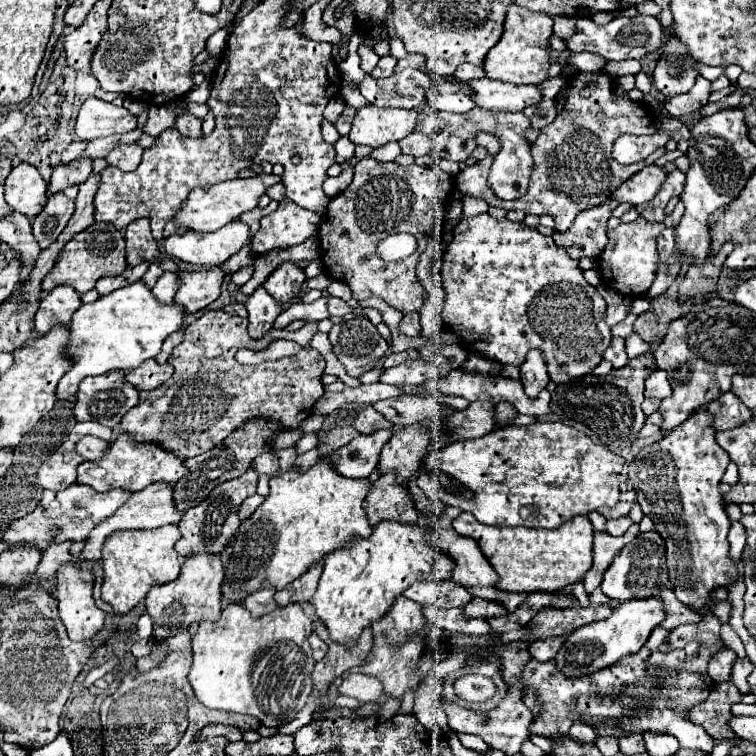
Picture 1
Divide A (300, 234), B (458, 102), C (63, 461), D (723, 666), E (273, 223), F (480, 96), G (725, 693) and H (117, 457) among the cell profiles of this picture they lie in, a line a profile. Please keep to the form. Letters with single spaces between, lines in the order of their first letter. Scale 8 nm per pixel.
A E
B
C
D
F
G
H

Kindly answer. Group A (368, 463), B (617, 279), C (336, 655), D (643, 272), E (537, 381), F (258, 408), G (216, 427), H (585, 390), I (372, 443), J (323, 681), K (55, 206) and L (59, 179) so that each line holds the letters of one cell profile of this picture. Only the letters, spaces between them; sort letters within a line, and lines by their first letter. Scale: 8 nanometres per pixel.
A I
B D
C J
E
F G
H
K
L

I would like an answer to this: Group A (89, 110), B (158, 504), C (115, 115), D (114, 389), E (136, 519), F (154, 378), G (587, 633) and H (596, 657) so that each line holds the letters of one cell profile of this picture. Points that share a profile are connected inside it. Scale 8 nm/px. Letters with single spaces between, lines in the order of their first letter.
A C
B E
D
F
G H

